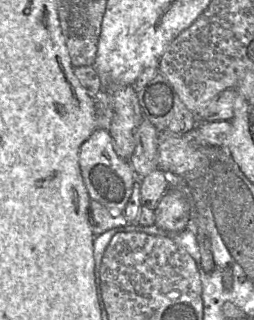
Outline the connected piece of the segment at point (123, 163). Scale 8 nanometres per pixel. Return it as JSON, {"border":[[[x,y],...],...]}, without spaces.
{"border":[[[97,128],[81,145],[79,166],[90,199],[98,201],[115,214],[123,214],[138,178],[131,167],[130,160],[122,159],[115,152],[109,130]]]}

